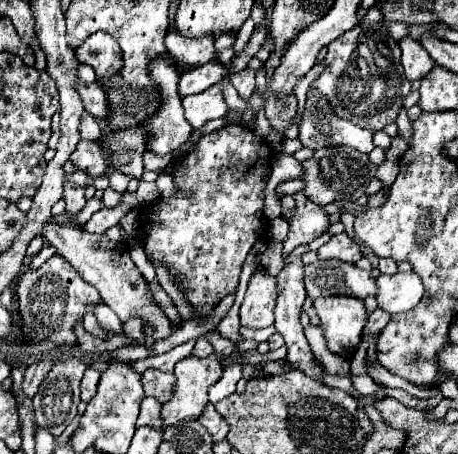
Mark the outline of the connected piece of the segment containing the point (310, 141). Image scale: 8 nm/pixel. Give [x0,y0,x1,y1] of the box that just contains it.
[300,90,374,154]

